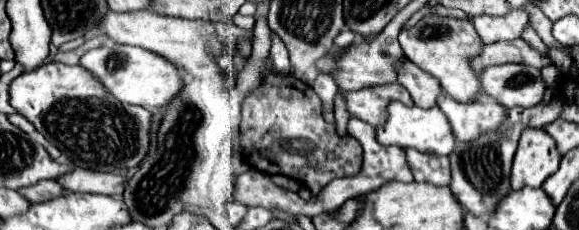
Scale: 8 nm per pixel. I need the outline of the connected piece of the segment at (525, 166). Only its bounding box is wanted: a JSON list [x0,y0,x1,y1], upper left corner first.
[511,127,563,187]

